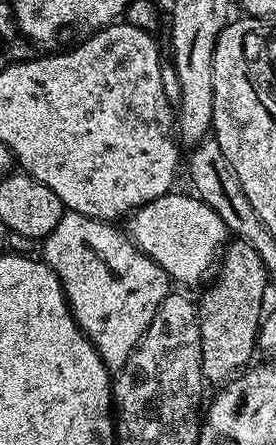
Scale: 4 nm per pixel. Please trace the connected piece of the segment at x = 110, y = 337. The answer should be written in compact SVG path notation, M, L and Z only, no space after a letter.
M64 210L61 221L57 221L57 229L53 229L53 233L49 233L46 239L42 240L41 243L41 247L43 247L41 258L43 262L48 263L57 273L57 277L61 281L63 292L67 298L67 304L71 307L71 316L73 316L75 322L78 323L79 330L87 334L87 340L97 349L101 361L105 361L107 370L112 373L118 373L125 365L125 361L129 361L133 349L141 341L143 334L149 329L149 325L153 321L153 317L157 313L161 301L165 301L165 297L172 294L173 291L173 280L171 276L165 273L165 269L161 269L161 265L157 265L157 261L153 261L141 248L137 247L126 230L118 231L115 227L118 226L116 226L114 222L94 219L93 217L82 215L76 211Z

